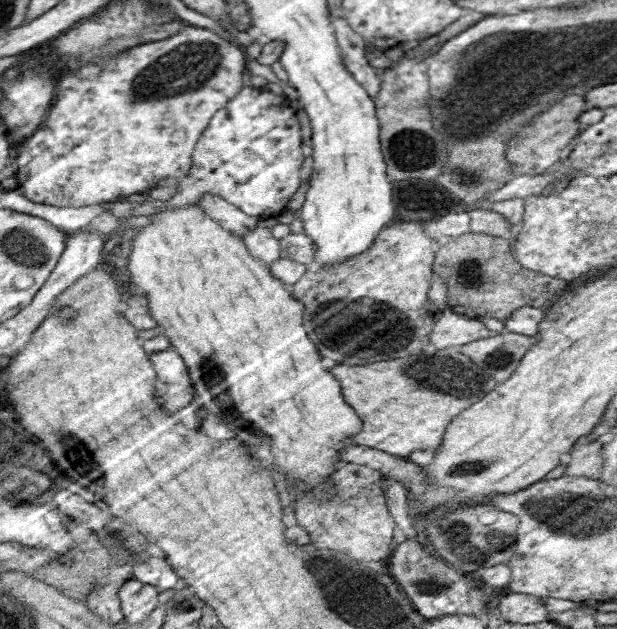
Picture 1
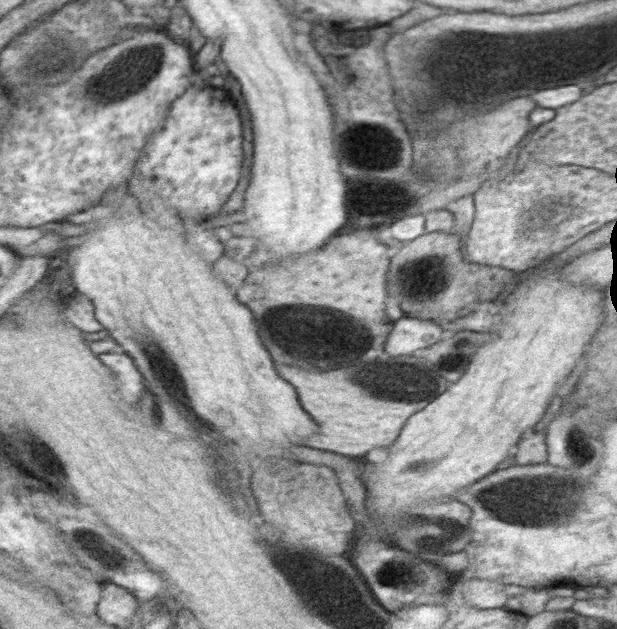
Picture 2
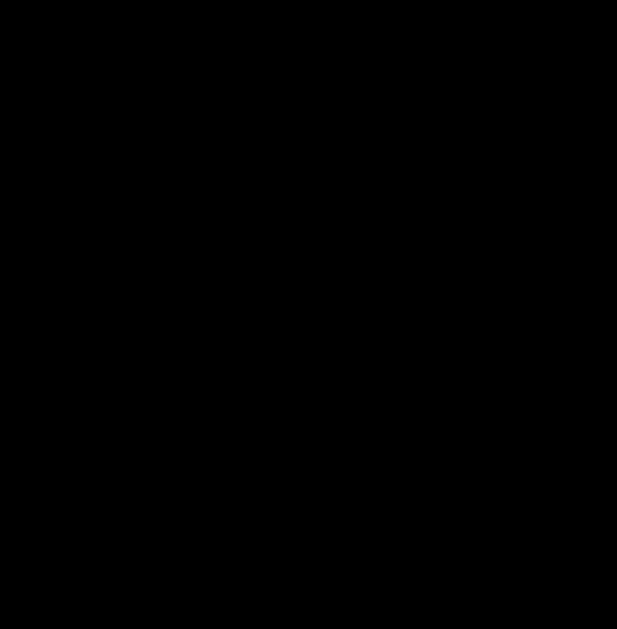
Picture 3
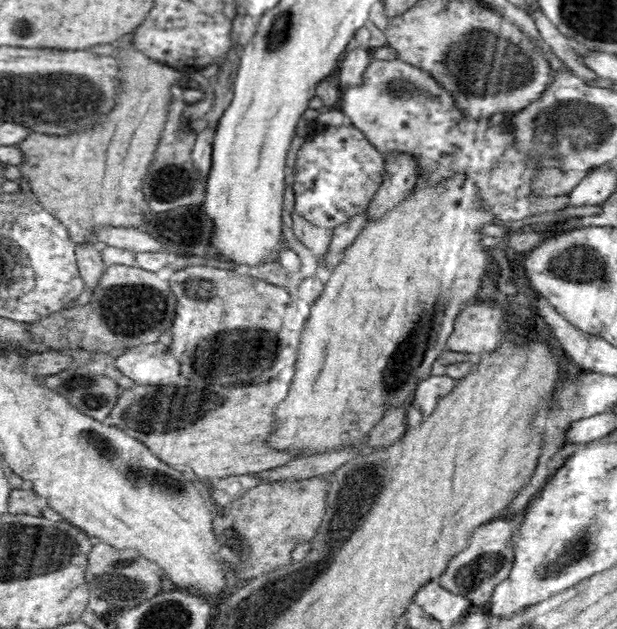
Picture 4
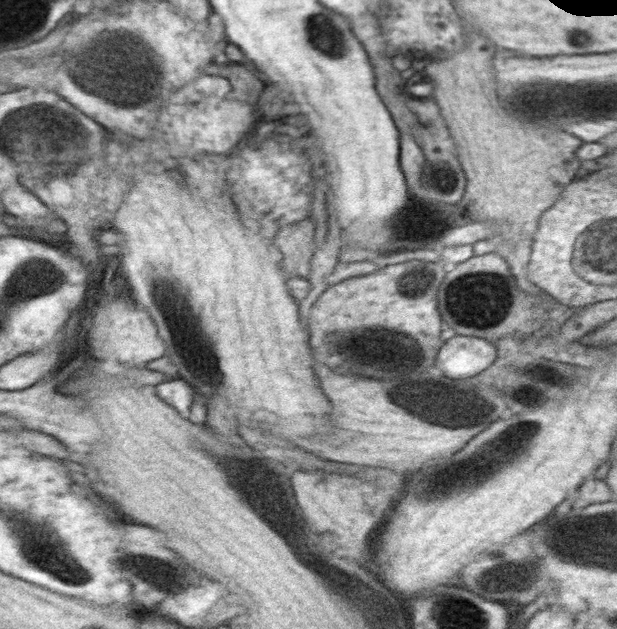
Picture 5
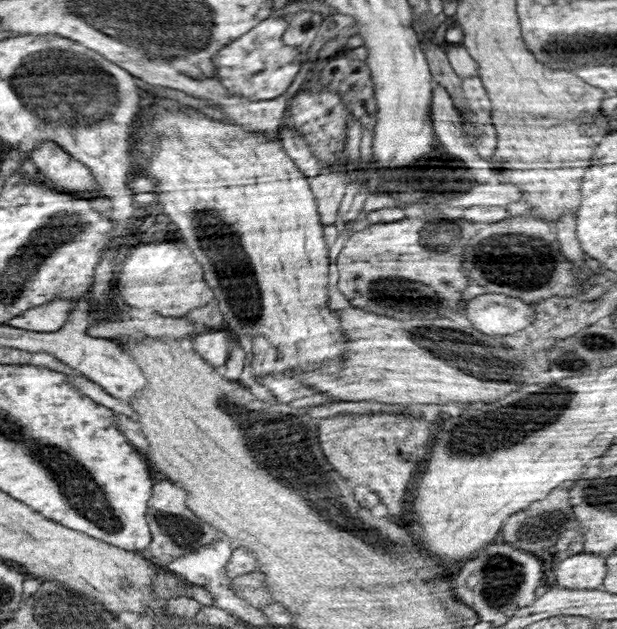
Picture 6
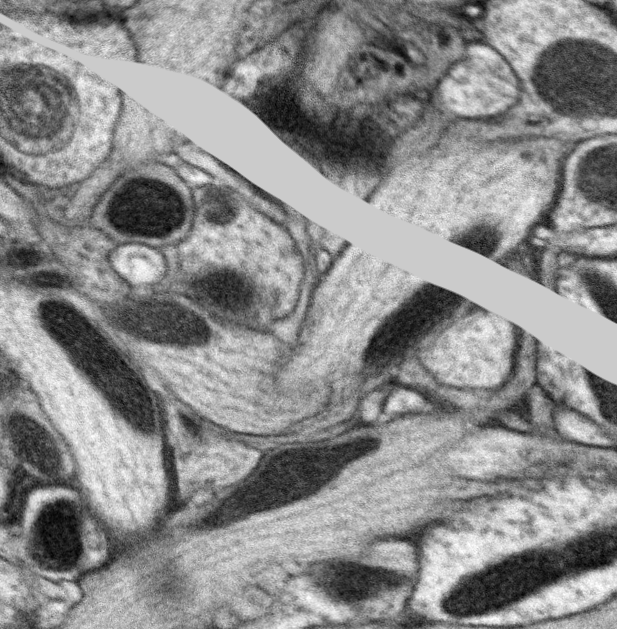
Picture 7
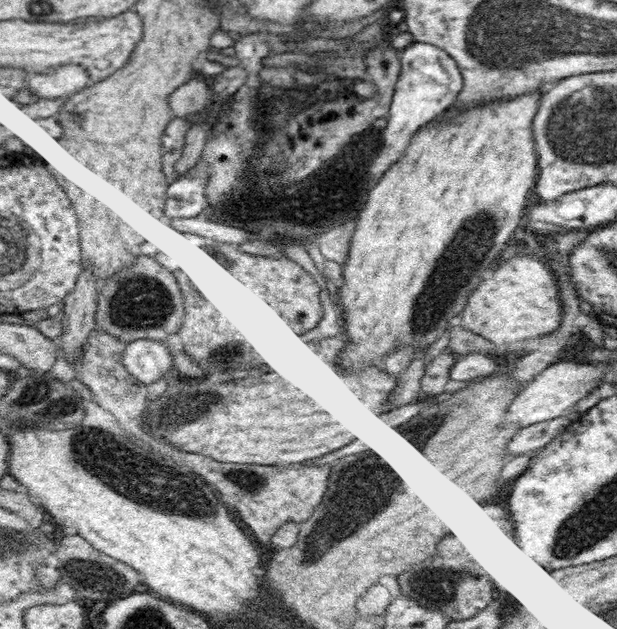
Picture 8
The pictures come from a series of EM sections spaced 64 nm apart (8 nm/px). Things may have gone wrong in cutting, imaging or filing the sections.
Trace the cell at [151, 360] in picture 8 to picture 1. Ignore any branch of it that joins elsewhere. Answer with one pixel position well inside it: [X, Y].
[451, 329]

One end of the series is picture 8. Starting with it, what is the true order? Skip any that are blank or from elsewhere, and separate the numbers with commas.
8, 7, 6, 5, 4, 2, 1

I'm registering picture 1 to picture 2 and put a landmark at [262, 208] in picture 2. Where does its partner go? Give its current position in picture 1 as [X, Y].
[322, 208]

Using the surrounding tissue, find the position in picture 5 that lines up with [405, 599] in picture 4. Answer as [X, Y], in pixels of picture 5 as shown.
[227, 593]

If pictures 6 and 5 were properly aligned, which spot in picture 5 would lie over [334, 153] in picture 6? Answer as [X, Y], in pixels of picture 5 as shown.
[296, 210]

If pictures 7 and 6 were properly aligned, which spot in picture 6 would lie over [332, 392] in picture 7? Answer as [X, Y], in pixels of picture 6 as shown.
[276, 348]

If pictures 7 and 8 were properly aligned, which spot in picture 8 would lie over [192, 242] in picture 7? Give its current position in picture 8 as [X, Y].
[188, 326]

